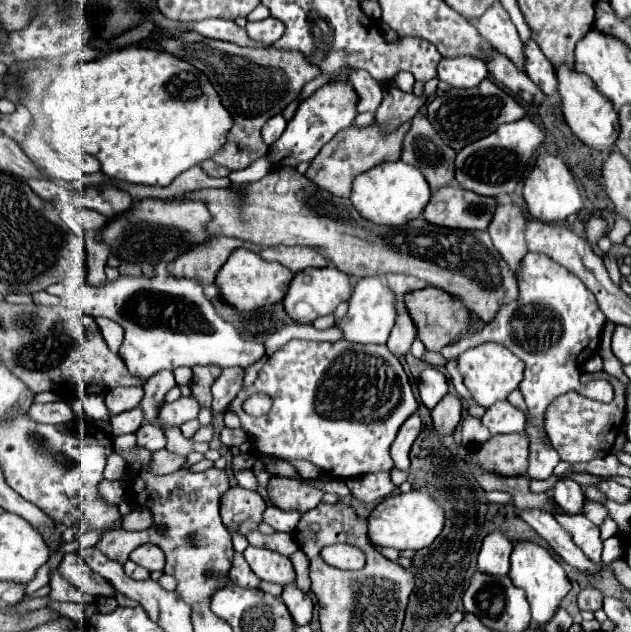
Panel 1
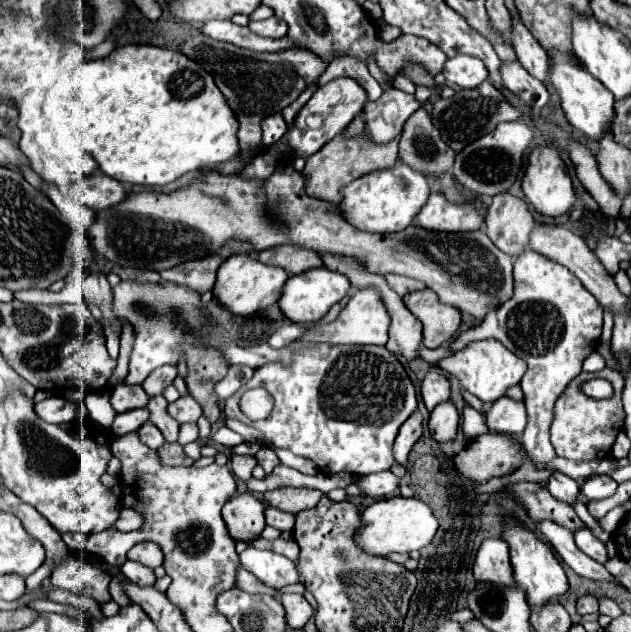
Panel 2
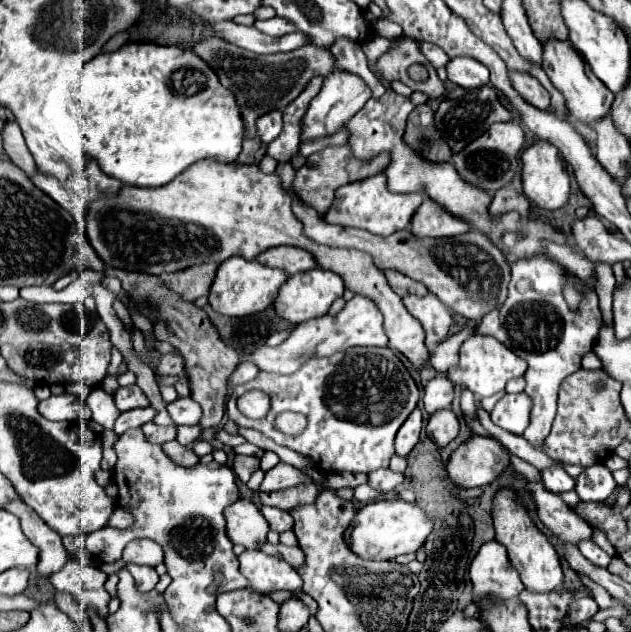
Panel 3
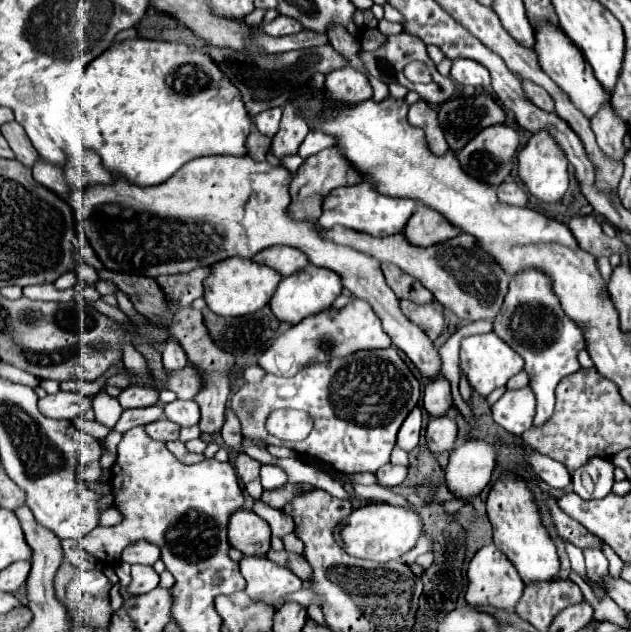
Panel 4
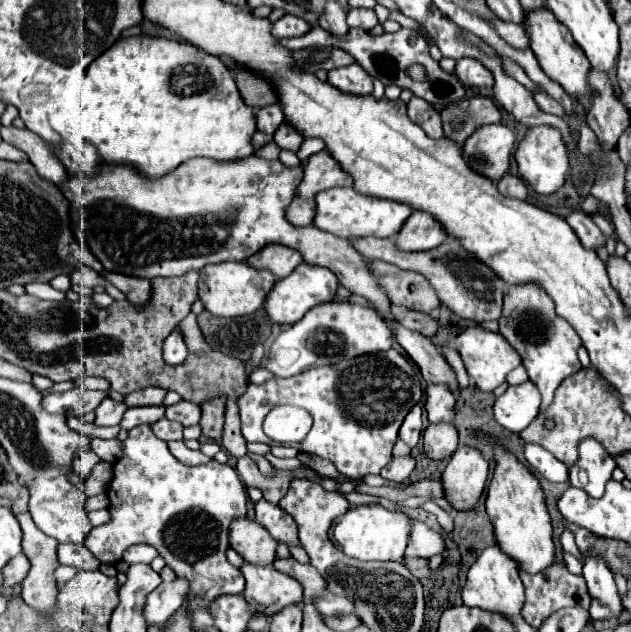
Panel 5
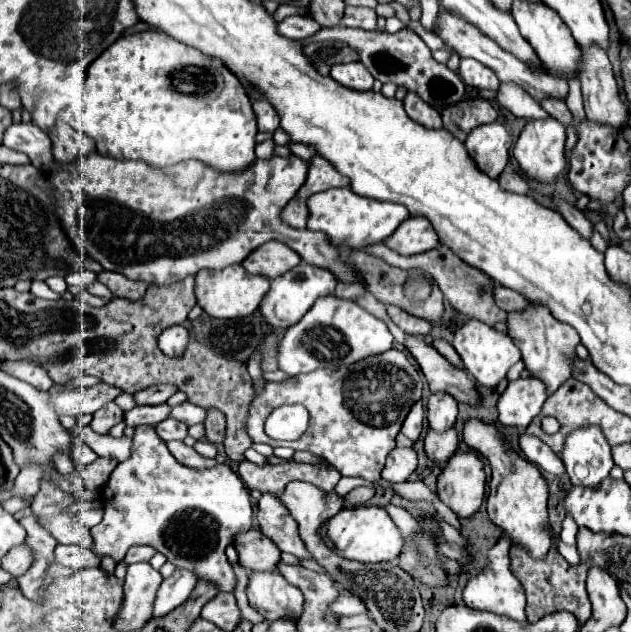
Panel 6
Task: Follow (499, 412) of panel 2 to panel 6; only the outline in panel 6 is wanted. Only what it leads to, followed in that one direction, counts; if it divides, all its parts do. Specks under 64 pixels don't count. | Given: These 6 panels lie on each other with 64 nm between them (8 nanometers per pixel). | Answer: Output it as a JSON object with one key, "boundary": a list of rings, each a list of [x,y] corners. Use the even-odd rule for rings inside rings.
{"boundary":[[[518,378],[512,380],[498,400],[500,422],[506,426],[526,428],[542,410],[542,404],[548,398],[548,390],[542,380]]]}

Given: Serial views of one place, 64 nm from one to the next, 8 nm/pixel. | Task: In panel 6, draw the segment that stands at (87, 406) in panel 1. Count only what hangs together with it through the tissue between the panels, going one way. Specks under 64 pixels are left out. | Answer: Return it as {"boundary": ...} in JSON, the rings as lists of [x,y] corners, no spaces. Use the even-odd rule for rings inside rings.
{"boundary":[[[114,402],[106,404],[102,410],[98,410],[98,414],[94,414],[92,420],[92,430],[100,432],[100,434],[108,434],[112,426],[116,426],[116,422],[122,422],[122,408]]]}

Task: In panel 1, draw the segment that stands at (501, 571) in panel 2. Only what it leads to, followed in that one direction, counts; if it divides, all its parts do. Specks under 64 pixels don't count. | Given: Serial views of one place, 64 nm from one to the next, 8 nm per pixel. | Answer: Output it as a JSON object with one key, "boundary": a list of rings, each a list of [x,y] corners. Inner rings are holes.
{"boundary":[[[492,532],[482,542],[476,568],[484,574],[508,576],[510,554],[512,554],[512,542],[504,534]]]}

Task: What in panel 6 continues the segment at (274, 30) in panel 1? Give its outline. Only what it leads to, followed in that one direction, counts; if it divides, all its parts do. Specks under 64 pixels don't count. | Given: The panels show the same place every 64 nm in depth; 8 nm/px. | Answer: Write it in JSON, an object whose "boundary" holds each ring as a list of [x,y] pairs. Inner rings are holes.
{"boundary":[[[288,16],[278,24],[278,30],[286,38],[306,40],[308,36],[314,36],[316,32],[320,32],[322,26],[316,24],[316,20],[312,20],[310,16]]]}

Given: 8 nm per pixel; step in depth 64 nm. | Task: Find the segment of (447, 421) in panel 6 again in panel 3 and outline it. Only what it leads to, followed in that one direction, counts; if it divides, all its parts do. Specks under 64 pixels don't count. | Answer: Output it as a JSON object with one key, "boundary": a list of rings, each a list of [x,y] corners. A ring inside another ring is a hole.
{"boundary":[[[444,374],[434,376],[424,386],[424,410],[428,414],[434,414],[434,412],[444,410],[444,408],[450,408],[452,398],[454,398],[454,384]]]}

